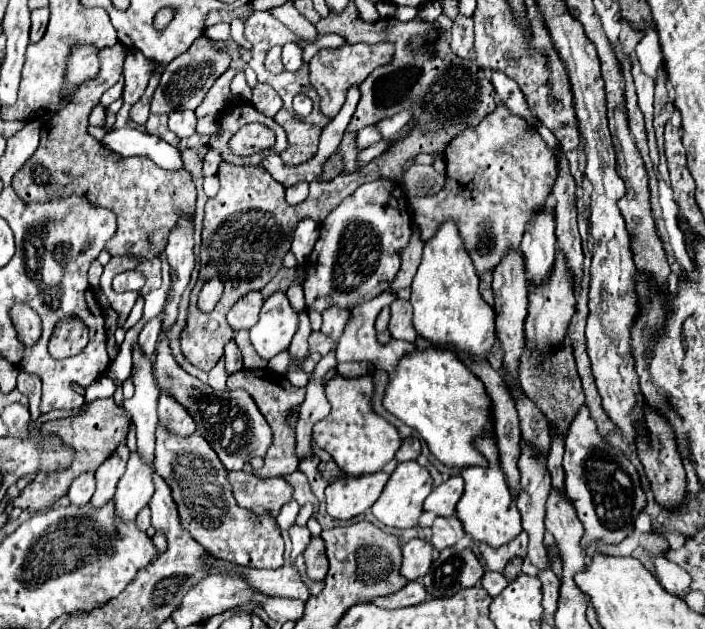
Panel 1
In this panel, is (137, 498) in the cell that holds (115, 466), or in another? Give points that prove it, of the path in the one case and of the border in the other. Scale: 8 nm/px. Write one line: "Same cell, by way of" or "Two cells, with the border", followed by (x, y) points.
Two cells, with the border (114, 499), (114, 493), (117, 491), (118, 483), (121, 481), (123, 474), (125, 474), (126, 465), (129, 461), (130, 451)

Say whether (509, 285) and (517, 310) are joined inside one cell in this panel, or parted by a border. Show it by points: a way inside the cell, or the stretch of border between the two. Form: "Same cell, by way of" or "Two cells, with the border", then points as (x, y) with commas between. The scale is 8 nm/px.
Same cell, by way of (512, 298)

